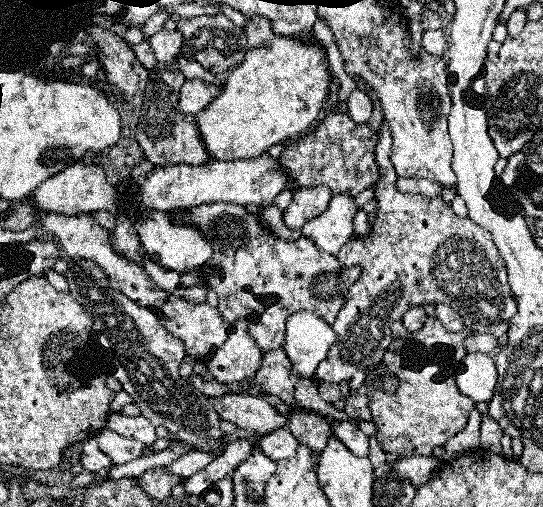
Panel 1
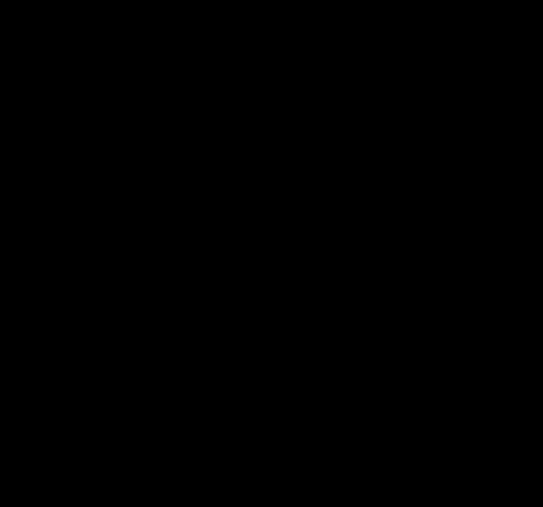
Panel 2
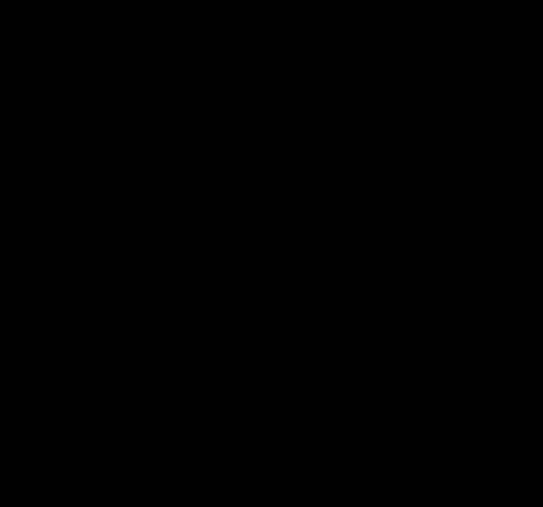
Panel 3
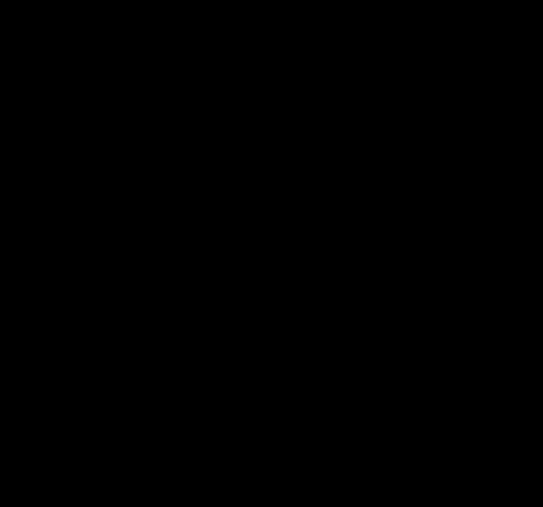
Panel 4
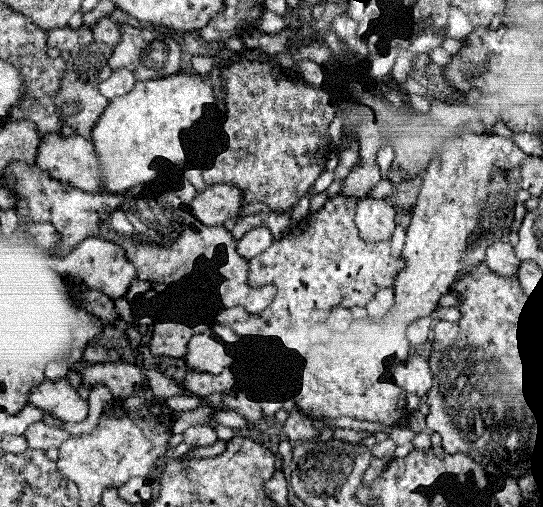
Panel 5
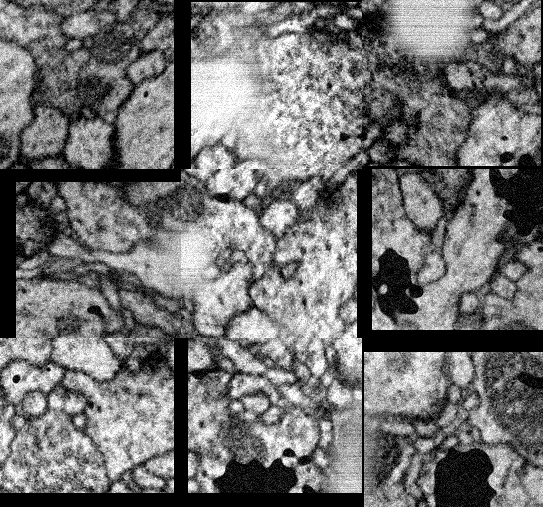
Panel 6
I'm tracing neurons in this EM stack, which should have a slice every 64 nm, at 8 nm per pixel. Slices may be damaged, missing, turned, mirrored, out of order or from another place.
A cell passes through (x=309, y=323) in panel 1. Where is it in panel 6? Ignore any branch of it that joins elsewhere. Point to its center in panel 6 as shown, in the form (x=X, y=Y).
(x=248, y=336)

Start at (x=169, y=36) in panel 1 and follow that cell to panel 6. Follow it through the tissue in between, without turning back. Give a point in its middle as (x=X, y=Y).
(x=80, y=26)

